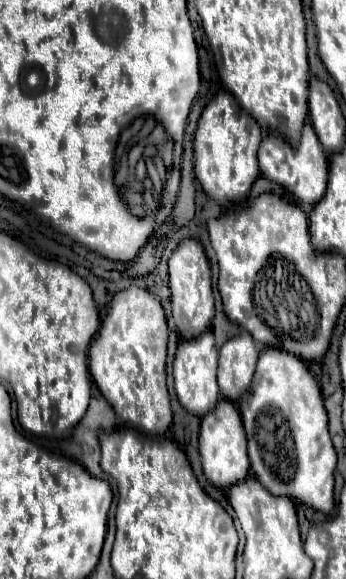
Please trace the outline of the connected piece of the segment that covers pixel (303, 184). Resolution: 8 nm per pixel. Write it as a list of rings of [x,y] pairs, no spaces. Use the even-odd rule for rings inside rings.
[[[309,122],[305,124],[301,142],[297,146],[291,146],[285,138],[279,138],[279,134],[267,134],[259,148],[259,166],[267,180],[287,186],[289,192],[293,192],[293,196],[305,204],[319,202],[323,190],[327,188],[327,156],[323,146],[319,146],[319,138],[315,138],[315,130],[311,130]]]

